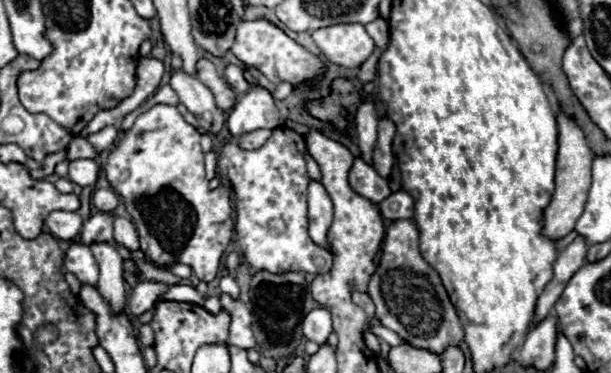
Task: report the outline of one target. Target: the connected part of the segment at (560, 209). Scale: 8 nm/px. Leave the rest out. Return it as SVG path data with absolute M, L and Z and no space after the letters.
M558 110L558 158L556 158L556 190L554 196L544 210L544 228L542 234L550 238L552 242L564 238L574 230L576 220L580 218L590 186L590 166L592 166L594 154L586 144L584 132L572 118L568 118L564 112Z

